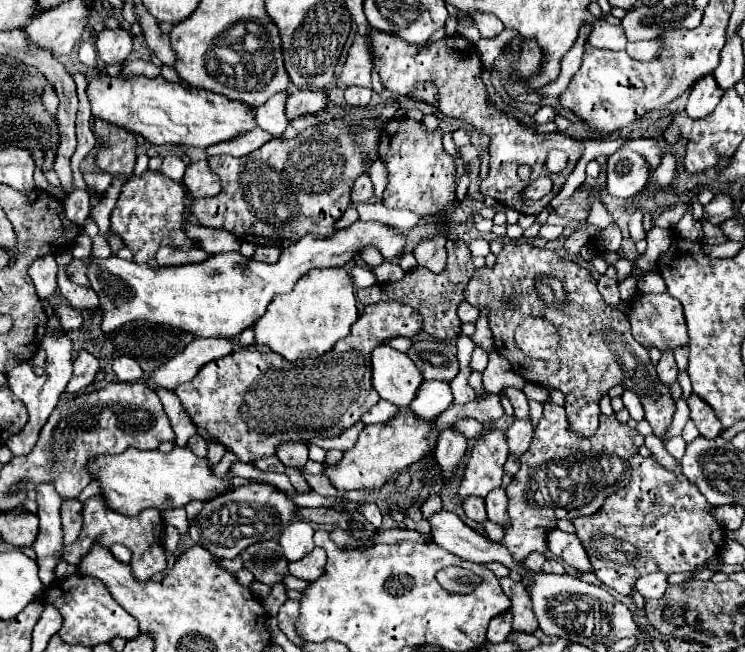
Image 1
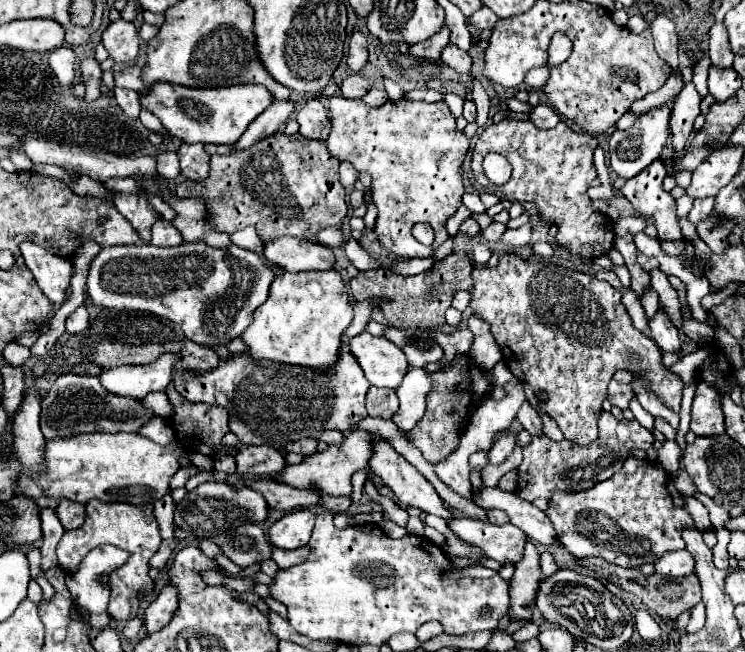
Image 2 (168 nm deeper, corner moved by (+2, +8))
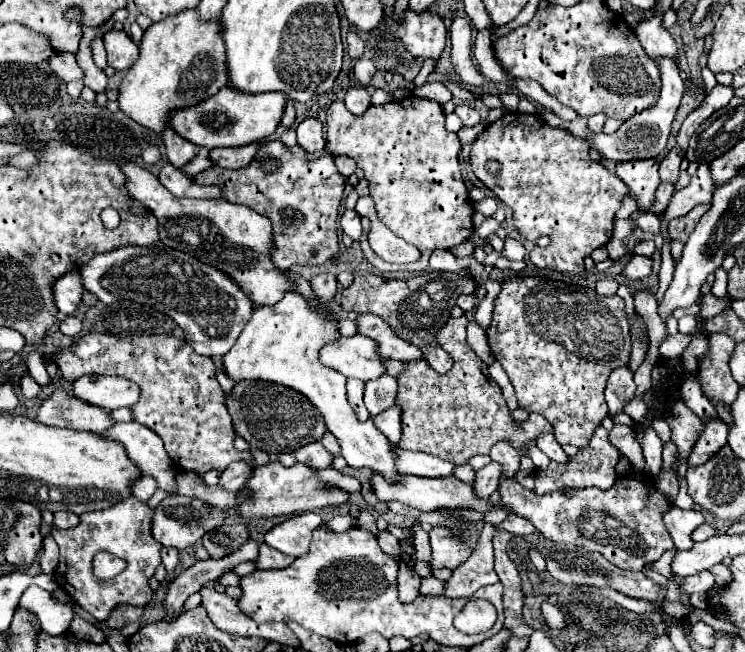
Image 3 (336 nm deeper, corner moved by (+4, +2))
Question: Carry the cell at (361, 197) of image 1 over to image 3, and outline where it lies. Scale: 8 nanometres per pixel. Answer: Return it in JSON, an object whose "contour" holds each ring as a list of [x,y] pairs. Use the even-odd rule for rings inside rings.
{"contour":[[[338,156],[336,158],[336,168],[340,170],[340,174],[344,176],[344,178],[350,178],[352,174],[354,174],[354,170],[356,170],[356,162],[352,160],[352,158],[346,158],[346,156]]]}

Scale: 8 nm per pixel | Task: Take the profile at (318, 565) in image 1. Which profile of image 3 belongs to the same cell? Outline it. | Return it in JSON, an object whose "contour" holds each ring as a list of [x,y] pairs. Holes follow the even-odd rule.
{"contour":[[[262,544],[260,546],[260,556],[256,560],[256,566],[260,570],[272,570],[272,568],[278,568],[280,570],[280,568],[288,568],[292,562],[294,562],[292,556],[286,556],[282,552],[270,548],[268,544]]]}

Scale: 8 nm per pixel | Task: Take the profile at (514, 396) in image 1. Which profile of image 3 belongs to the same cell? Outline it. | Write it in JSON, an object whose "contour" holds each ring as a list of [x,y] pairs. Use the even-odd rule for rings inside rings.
{"contour":[[[544,432],[536,438],[536,446],[554,462],[564,462],[568,460],[568,456],[564,454],[564,450],[560,448],[560,444],[556,442],[556,438],[552,436],[552,432]]]}

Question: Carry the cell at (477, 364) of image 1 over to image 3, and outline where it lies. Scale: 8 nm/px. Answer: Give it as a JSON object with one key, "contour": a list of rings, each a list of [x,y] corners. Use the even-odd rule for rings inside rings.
{"contour":[[[394,404],[386,412],[378,414],[374,418],[374,424],[380,428],[380,432],[384,432],[384,436],[390,440],[390,444],[396,446],[402,436],[402,408],[400,408],[400,404]]]}

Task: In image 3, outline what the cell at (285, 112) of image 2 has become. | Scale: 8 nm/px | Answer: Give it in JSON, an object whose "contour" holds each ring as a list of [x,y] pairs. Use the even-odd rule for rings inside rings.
{"contour":[[[252,142],[240,148],[214,148],[210,150],[210,160],[214,162],[214,166],[220,166],[220,168],[244,168],[256,156],[262,144],[264,142]]]}

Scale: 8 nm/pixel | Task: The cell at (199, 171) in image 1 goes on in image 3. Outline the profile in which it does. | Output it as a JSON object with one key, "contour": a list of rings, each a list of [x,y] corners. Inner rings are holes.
{"contour":[[[166,128],[164,130],[164,146],[166,146],[166,156],[168,156],[168,162],[174,164],[176,168],[184,168],[196,154],[198,154],[198,146],[188,142],[188,140],[182,140],[174,130]]]}

